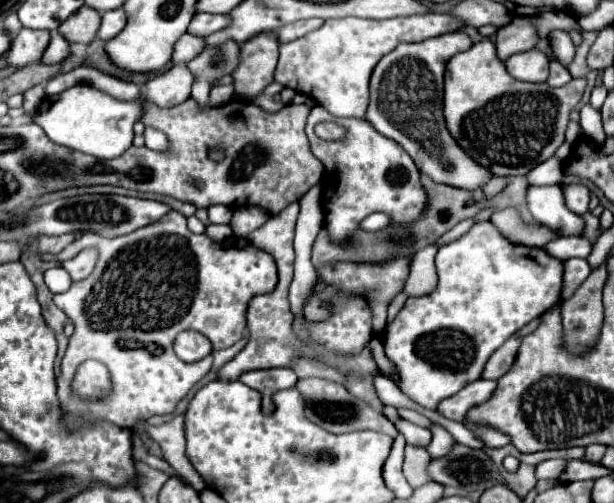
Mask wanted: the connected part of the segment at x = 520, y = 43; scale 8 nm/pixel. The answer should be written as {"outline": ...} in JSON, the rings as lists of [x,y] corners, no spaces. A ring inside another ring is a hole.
{"outline":[[[513,18],[507,26],[501,26],[495,34],[495,44],[497,44],[497,54],[501,60],[507,60],[511,54],[525,52],[535,48],[539,42],[537,28],[533,26],[531,18]]]}

